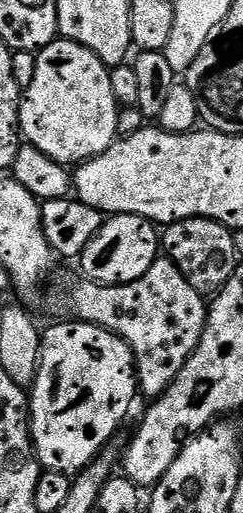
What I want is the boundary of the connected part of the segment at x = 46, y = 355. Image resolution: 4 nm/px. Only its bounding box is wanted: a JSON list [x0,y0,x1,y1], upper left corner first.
[29,319,137,475]

